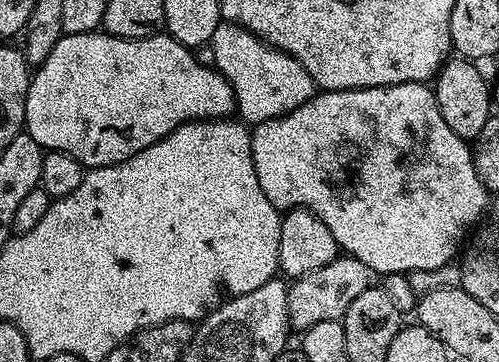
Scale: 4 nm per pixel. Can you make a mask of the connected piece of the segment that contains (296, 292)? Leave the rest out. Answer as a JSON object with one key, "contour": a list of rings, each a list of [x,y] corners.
{"contour":[[[338,255],[323,270],[315,270],[306,276],[296,277],[288,285],[287,314],[289,327],[293,330],[304,330],[315,326],[315,322],[331,322],[341,320],[345,315],[347,306],[363,294],[363,290],[371,287],[371,273],[369,267],[359,262],[353,256]]]}

